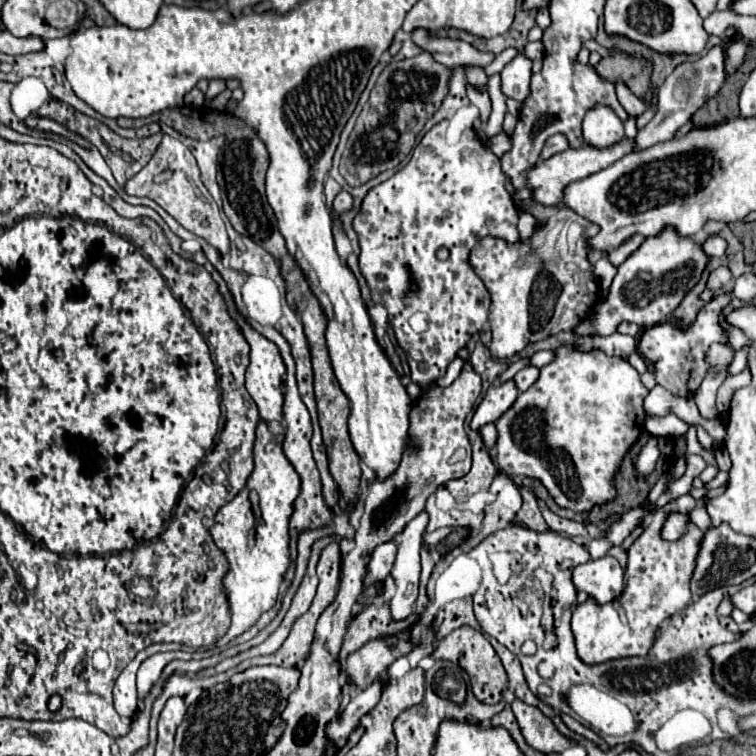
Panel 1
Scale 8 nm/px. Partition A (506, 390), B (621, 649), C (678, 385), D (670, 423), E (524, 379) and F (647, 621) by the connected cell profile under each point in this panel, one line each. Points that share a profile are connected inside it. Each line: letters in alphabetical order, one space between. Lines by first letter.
A
B F
C
D
E

